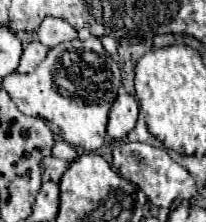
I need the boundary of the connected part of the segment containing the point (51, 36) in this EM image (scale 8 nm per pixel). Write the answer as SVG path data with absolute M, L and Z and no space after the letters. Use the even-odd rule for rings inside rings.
M47 17L47 19L43 19L43 23L37 29L37 37L45 47L51 49L63 41L73 41L77 37L77 31L63 19Z

